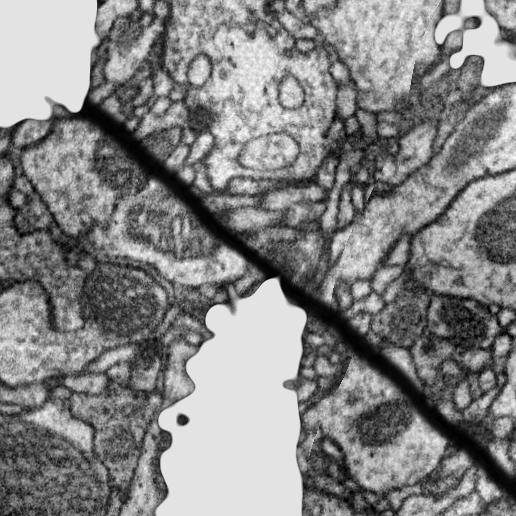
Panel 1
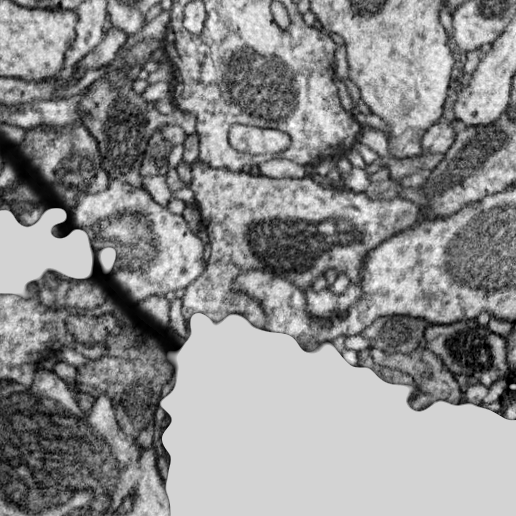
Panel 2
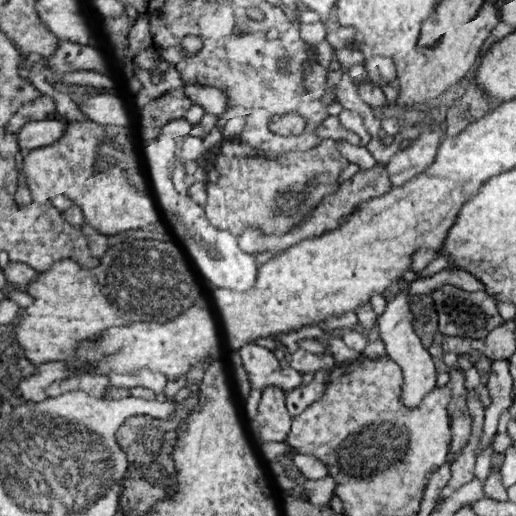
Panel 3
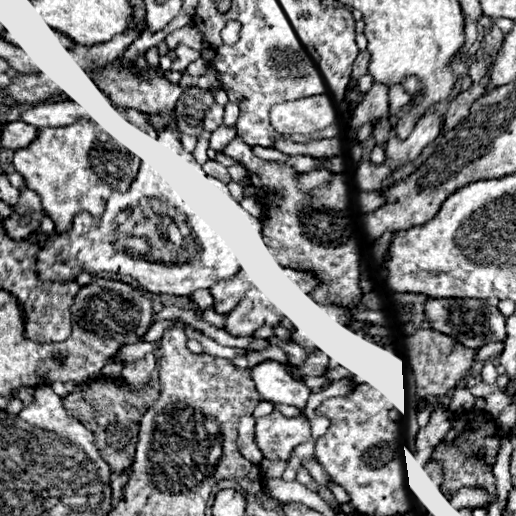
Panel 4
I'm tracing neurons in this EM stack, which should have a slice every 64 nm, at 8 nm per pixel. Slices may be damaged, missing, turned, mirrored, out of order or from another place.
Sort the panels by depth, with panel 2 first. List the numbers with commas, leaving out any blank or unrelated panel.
2, 4, 1, 3

